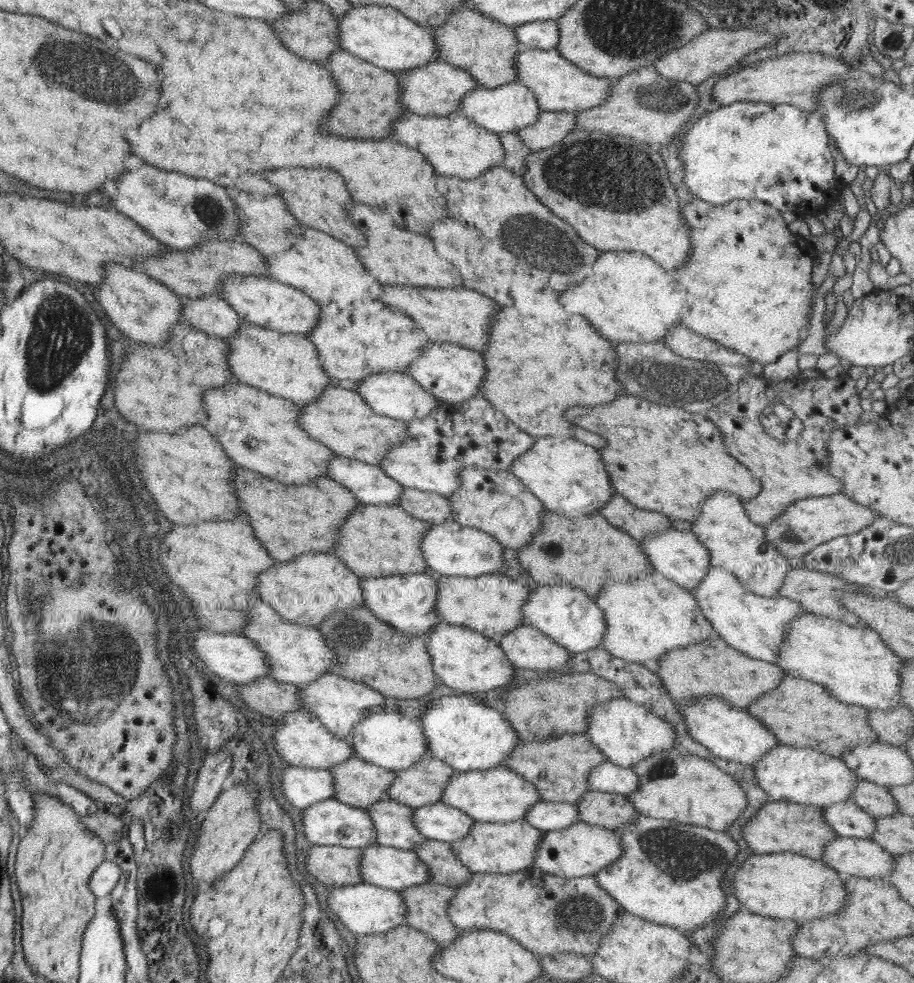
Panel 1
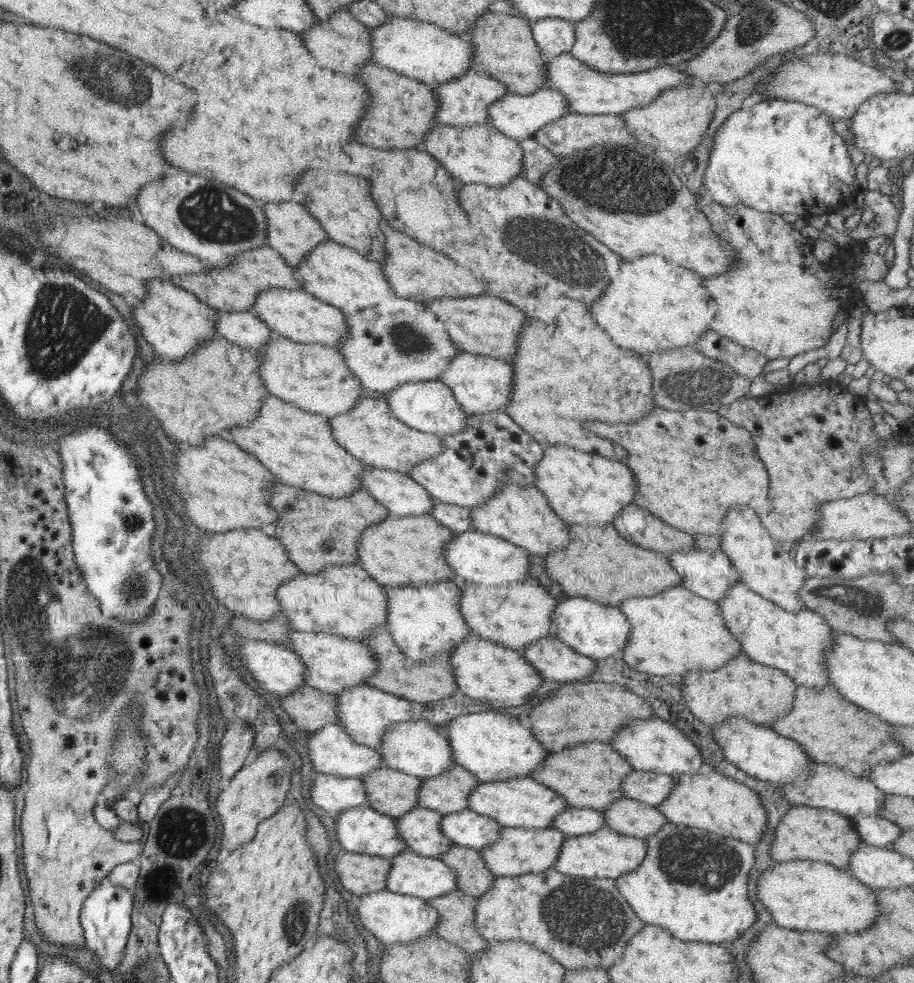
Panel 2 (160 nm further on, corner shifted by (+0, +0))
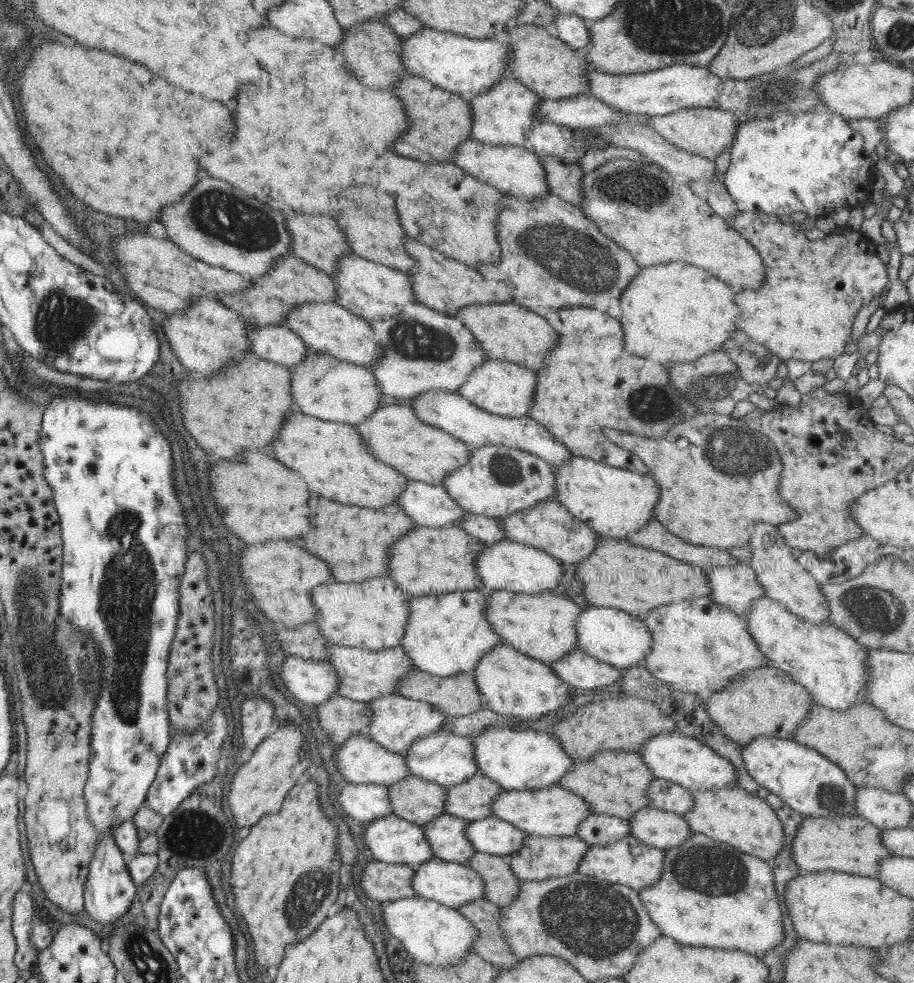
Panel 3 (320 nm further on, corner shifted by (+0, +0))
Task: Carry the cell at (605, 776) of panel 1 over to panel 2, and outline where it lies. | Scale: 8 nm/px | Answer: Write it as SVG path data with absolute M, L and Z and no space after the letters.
M633 770L623 780L621 789L629 799L656 807L672 792L673 777L652 771Z

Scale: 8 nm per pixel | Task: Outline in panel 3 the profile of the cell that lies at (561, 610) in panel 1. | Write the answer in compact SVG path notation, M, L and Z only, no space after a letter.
M590 606L587 610L582 610L582 614L577 617L577 626L574 627L576 646L580 651L587 652L616 669L640 667L652 649L652 636L646 627L643 619L634 617L628 612Z

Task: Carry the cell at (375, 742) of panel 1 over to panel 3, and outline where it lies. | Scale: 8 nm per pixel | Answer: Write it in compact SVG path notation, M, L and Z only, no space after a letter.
M440 730L438 733L423 736L419 741L415 741L404 756L407 758L412 775L434 781L447 788L462 784L480 772L472 738L458 736L449 730Z

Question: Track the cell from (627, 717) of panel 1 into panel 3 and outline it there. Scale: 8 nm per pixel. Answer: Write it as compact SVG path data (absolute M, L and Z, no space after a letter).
M678 730L663 732L649 738L641 748L640 754L657 778L666 778L691 792L700 789L714 790L736 784L736 768L730 760L718 755L693 736L683 735Z

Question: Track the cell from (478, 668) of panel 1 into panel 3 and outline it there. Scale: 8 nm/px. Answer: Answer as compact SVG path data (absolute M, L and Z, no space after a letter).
M508 644L487 652L472 672L485 707L498 715L513 716L520 720L538 720L550 712L566 708L569 690L574 689L558 677L549 665L520 654Z

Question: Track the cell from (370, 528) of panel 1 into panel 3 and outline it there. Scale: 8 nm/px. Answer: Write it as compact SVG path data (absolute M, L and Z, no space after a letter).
M415 525L389 549L388 578L412 598L480 591L484 582L480 580L475 562L487 545L458 525L440 528Z

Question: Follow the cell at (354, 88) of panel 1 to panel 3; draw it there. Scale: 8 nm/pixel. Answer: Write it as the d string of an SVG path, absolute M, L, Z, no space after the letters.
M409 73L404 74L397 82L393 93L400 98L410 120L408 131L404 134L404 138L400 138L394 144L394 150L400 152L406 148L408 154L400 156L418 159L421 162L451 163L459 146L471 138L474 119L470 102L452 91L435 86L435 83L424 77Z

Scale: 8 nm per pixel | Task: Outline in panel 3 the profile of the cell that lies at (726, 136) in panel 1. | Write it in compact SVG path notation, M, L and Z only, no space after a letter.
M830 110L783 111L774 117L742 122L730 150L730 166L723 182L738 211L770 214L780 217L805 212L818 217L838 206L855 207L868 198L874 165L864 152L864 138L850 128L847 120Z

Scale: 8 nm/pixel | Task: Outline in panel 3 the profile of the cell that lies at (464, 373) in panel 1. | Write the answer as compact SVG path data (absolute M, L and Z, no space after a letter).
M488 358L483 365L472 371L471 376L457 390L471 403L488 413L501 417L516 418L529 414L535 398L537 373L508 361Z

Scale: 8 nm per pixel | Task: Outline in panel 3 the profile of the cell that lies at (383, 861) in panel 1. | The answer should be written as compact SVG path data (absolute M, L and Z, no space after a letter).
M435 856L424 864L416 866L416 868L417 871L413 878L416 896L439 902L453 909L460 908L462 905L479 898L484 898L484 894L487 892L483 878L468 864L446 862Z

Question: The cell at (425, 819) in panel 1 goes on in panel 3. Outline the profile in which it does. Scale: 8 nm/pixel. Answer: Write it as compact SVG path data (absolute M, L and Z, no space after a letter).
M494 815L467 824L467 837L478 853L508 858L520 851L527 833Z

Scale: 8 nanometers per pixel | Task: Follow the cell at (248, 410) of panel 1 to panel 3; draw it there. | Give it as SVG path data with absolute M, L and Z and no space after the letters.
M293 409L283 423L279 436L268 446L266 452L295 470L307 482L307 487L314 496L348 505L372 507L374 510L390 506L399 500L399 496L407 488L407 482L410 480L395 467L377 459L356 427L306 415L298 409Z

